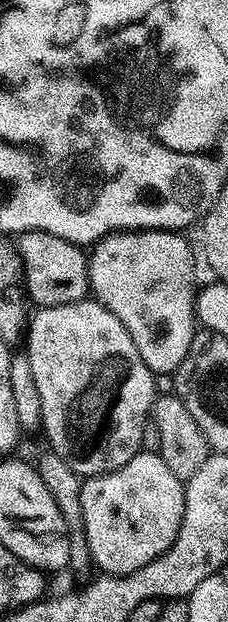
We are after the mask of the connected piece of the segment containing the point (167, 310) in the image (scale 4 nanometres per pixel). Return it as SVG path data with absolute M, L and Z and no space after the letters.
M118 230L102 236L87 256L92 295L123 322L143 362L154 374L176 373L187 358L198 323L193 252L181 236L177 230Z

